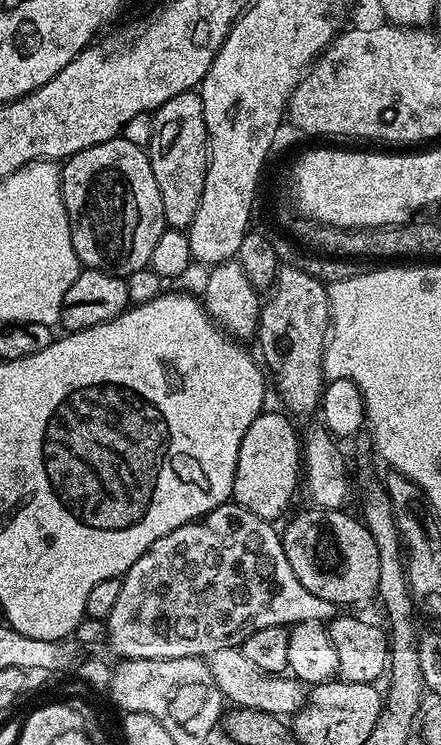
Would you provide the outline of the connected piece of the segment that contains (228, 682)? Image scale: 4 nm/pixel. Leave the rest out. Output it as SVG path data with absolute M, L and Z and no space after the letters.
M239 651L214 653L207 657L206 663L210 674L214 674L214 682L222 690L224 699L229 705L236 708L264 711L266 714L281 718L291 717L304 707L305 685L284 674L273 674L258 670L258 666L254 666L254 662L250 662L250 658L246 658Z

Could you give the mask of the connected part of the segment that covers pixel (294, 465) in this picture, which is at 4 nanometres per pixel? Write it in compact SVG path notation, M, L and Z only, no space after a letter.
M283 411L280 412L261 412L250 430L246 430L238 450L238 466L232 487L232 500L235 503L258 518L271 522L278 521L279 516L291 506L296 483L302 480L302 440L298 428L296 432L291 424L293 421Z

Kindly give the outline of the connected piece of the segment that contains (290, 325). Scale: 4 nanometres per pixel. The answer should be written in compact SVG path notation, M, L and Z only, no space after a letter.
M281 267L276 273L276 282L267 293L260 310L258 341L260 340L261 353L259 352L259 355L262 360L264 355L263 363L271 379L272 376L276 379L276 388L284 399L283 407L293 417L308 416L312 411L315 413L321 407L321 397L326 385L323 376L323 352L330 336L330 305L327 287L313 273L312 276L300 268Z

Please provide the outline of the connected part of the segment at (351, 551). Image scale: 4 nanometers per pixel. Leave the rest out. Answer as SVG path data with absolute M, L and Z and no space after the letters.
M317 509L298 515L284 530L281 538L286 552L286 558L292 566L292 571L300 584L309 590L310 594L339 606L358 604L377 595L380 576L380 558L378 547L369 530L361 519L346 514L343 509Z

